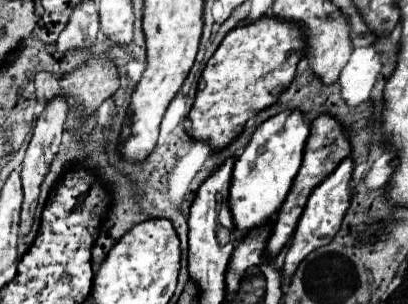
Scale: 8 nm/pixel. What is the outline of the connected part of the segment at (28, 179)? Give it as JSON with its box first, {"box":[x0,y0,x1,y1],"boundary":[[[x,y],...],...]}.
{"box":[21,97,67,227],"boundary":[[[57,97],[57,101],[51,101],[49,105],[45,105],[43,115],[35,123],[33,137],[31,137],[31,143],[27,147],[27,153],[25,153],[25,159],[23,159],[23,165],[21,165],[21,181],[23,181],[23,193],[25,193],[23,209],[21,209],[21,225],[23,227],[33,225],[35,209],[37,209],[37,201],[39,201],[39,191],[41,191],[41,183],[43,183],[45,175],[49,173],[53,157],[59,153],[65,117],[67,117],[67,105],[65,105],[65,101],[61,101],[61,97]]]}

